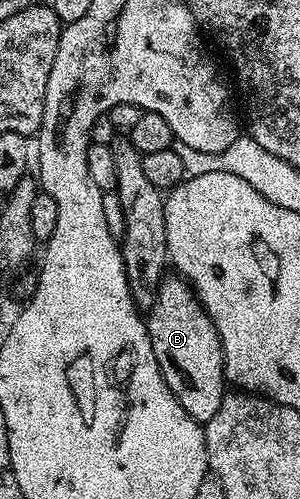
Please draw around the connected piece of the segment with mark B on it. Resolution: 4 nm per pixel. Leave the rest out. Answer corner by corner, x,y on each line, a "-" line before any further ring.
171,274
159,283
145,323
163,381
173,390
181,406
185,406
185,414
200,422
213,418
225,395
223,347
209,314
184,277

